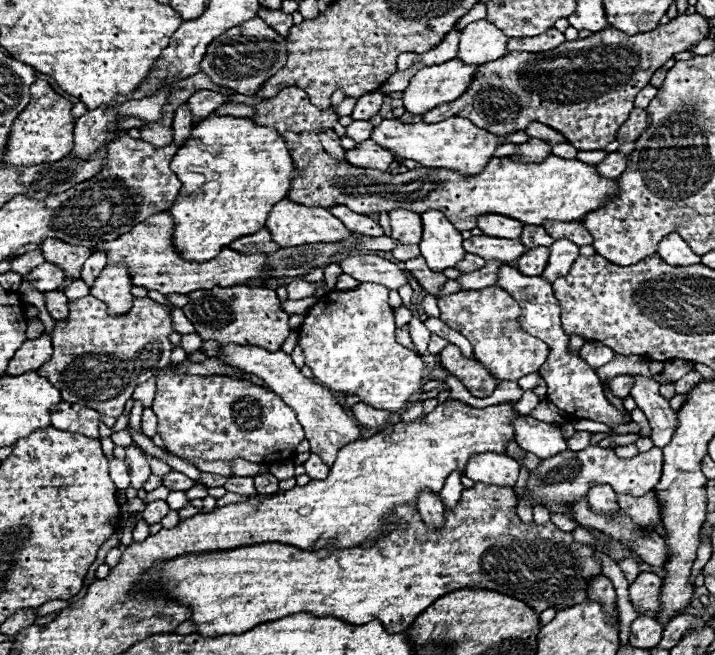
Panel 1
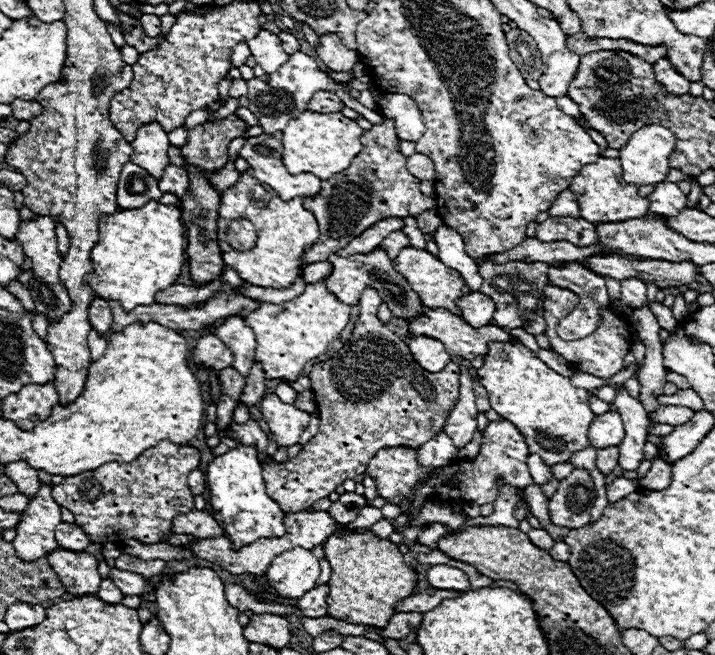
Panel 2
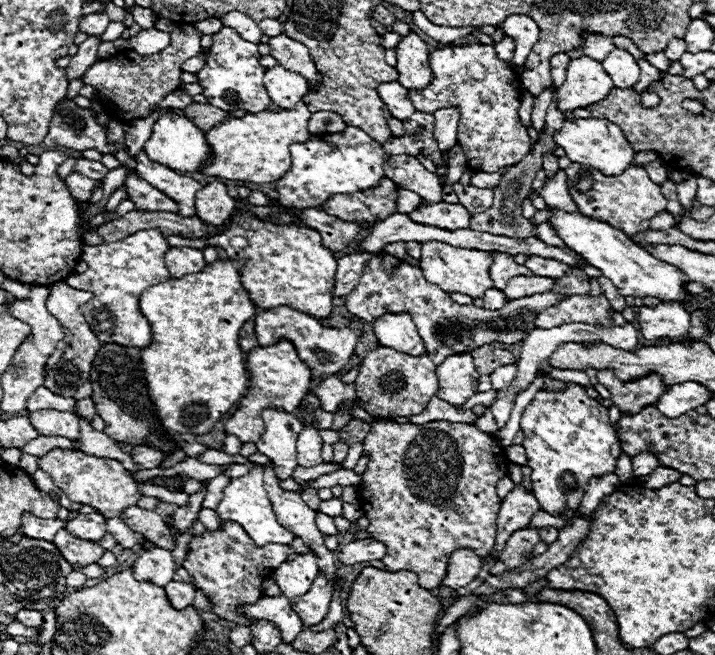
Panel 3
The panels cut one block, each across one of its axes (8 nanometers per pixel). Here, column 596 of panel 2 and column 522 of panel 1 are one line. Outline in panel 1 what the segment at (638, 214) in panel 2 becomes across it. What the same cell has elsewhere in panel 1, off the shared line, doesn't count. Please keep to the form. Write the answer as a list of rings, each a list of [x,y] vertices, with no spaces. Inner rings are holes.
[[[288,86],[288,88],[280,90],[274,98],[268,98],[268,100],[256,104],[256,112],[254,112],[254,116],[250,116],[250,120],[254,124],[274,128],[286,138],[286,144],[288,144],[288,150],[290,150],[290,156],[294,162],[292,186],[290,186],[290,192],[286,194],[286,198],[296,204],[310,206],[310,208],[330,208],[336,204],[344,204],[352,212],[366,214],[366,216],[382,214],[382,212],[390,214],[396,208],[414,210],[418,214],[424,214],[426,210],[438,210],[458,230],[472,230],[472,228],[476,228],[476,220],[482,214],[502,214],[502,216],[516,218],[522,224],[536,224],[536,226],[540,226],[544,220],[574,222],[574,220],[580,220],[582,216],[586,216],[588,212],[600,208],[618,190],[616,180],[606,180],[606,178],[598,176],[594,172],[594,166],[578,162],[578,160],[564,160],[558,156],[548,156],[542,162],[520,162],[520,160],[512,160],[512,158],[492,158],[486,164],[484,172],[480,172],[476,176],[462,176],[462,174],[446,170],[446,168],[424,168],[424,166],[420,166],[416,170],[408,170],[404,174],[396,174],[396,176],[392,176],[388,172],[378,172],[372,168],[354,168],[346,160],[336,160],[330,154],[326,154],[318,140],[318,128],[322,128],[322,126],[332,128],[338,122],[338,116],[334,114],[334,110],[332,108],[326,108],[326,110],[314,108],[308,100],[306,92],[302,92],[302,88],[296,88],[296,86]]]

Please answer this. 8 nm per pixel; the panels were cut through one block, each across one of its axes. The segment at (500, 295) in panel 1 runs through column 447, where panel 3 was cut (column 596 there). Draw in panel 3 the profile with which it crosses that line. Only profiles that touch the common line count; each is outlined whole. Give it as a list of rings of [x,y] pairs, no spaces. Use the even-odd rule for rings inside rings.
[[[572,294],[564,300],[560,300],[558,304],[538,312],[534,324],[538,324],[538,328],[554,328],[554,326],[562,326],[562,324],[570,324],[570,322],[586,322],[586,324],[604,324],[604,326],[612,326],[610,320],[610,304],[608,300],[600,294],[600,296],[582,296],[582,294]]]

